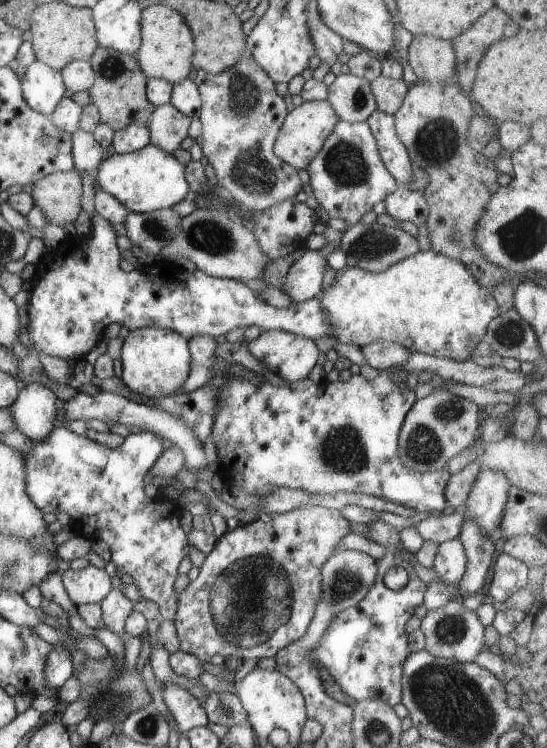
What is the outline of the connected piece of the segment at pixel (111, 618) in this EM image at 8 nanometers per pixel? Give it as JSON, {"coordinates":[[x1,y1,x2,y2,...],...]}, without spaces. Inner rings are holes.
{"coordinates":[[113,588,100,602,104,626,114,634,125,636,125,622,132,612,132,605,133,602,128,600,120,590]]}

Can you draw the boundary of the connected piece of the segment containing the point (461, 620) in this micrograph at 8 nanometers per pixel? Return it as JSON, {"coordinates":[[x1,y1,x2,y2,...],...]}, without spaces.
{"coordinates":[[458,597,438,610,428,610,421,618,420,630,425,635,426,652,434,658,452,660,458,664,474,663,478,654,487,648,484,644,485,626,476,616,476,611,465,608,462,599]]}

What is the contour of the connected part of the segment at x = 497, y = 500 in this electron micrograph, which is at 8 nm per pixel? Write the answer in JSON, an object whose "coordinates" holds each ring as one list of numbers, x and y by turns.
{"coordinates":[[481,468,476,482,470,486,464,506,468,520,476,522,480,530,488,534,496,544,501,542,500,524,508,502,508,488,510,480,500,470]]}

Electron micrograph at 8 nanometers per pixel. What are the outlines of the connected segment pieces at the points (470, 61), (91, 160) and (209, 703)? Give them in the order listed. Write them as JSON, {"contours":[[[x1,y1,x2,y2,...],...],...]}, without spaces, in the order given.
{"contours":[[[490,8,480,20,452,41,456,54,456,81,470,99,478,62,495,42,516,36,519,26,500,8]],[[80,129,72,133,72,156,77,171,94,172,107,154,92,133]],[[208,691,208,696,204,700,204,710,207,719,214,724,223,724,232,728,236,724,248,723,248,714,244,710,244,706,240,704,237,694,232,695,223,692]]]}

